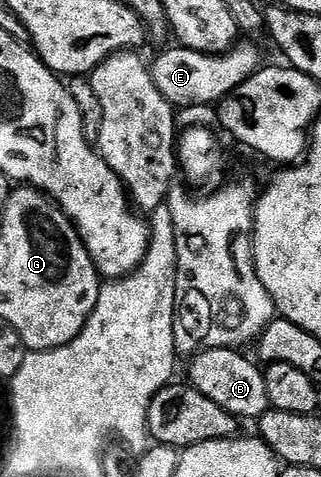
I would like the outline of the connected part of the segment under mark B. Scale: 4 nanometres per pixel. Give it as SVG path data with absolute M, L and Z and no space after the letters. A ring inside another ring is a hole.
M238 349L202 350L190 359L190 385L200 390L213 404L221 404L225 412L240 420L258 420L267 410L272 409L269 388L265 386L263 370L255 367Z

